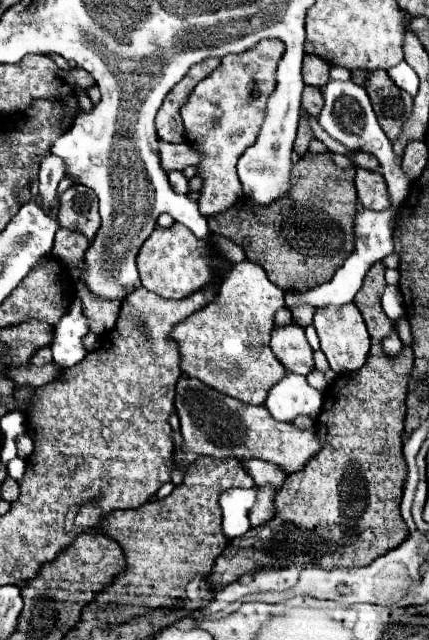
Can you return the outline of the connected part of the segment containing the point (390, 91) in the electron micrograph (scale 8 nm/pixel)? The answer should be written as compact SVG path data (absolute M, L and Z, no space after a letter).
M355 69L351 71L351 79L367 91L373 103L373 111L379 119L379 125L383 127L389 141L393 143L401 133L403 121L407 121L407 117L411 115L413 97L401 91L383 69L379 71Z

